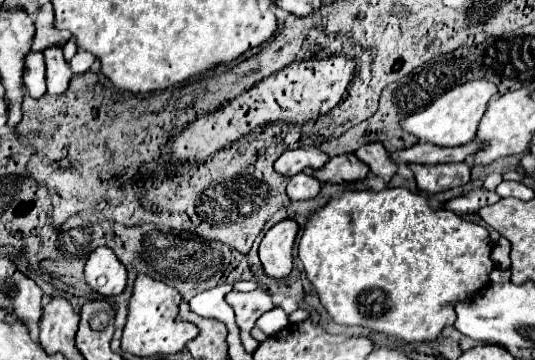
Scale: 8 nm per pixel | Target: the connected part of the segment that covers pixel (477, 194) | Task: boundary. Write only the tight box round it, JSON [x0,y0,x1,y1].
[443,186,501,214]

